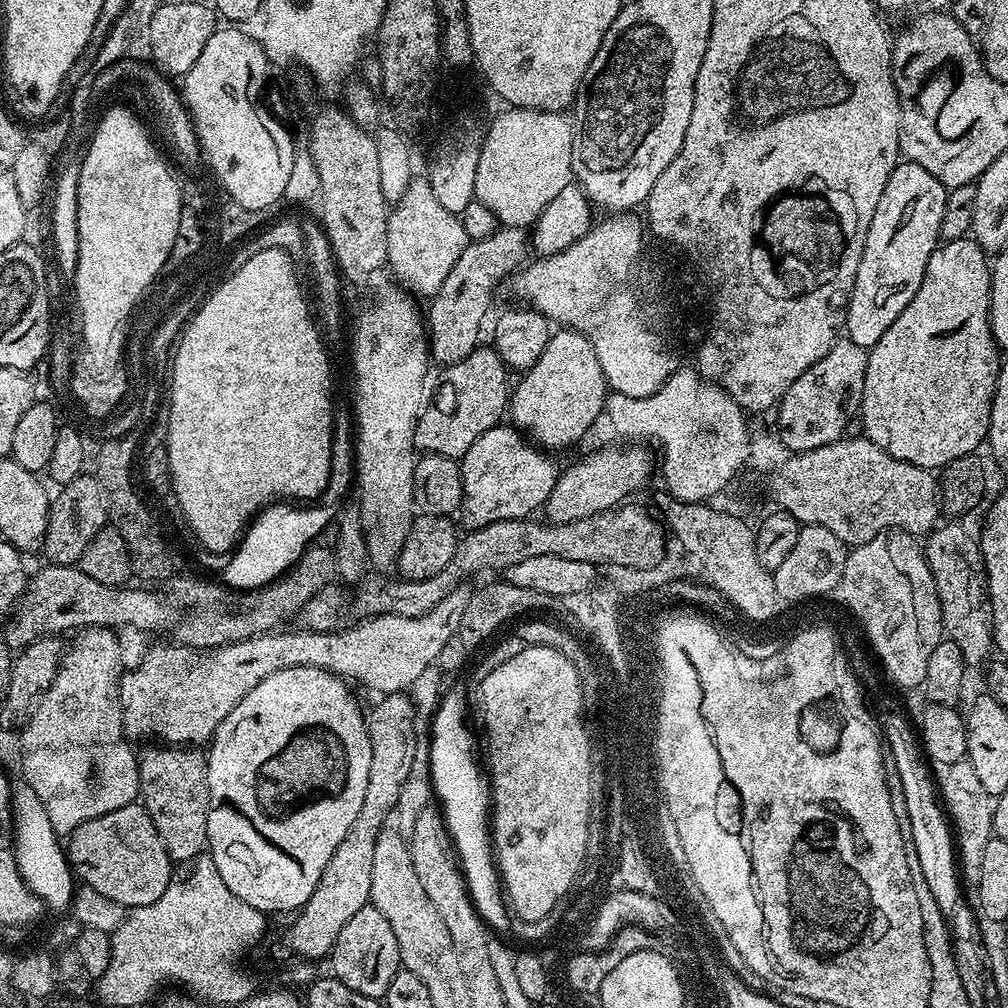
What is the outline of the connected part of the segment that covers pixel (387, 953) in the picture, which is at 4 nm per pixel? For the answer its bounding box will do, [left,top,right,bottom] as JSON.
[330,902,401,1001]

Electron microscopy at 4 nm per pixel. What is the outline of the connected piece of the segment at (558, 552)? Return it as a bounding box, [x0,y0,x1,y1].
[352,502,665,618]

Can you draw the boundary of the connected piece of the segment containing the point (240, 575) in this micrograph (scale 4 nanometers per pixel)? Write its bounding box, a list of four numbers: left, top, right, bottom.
[223,500,339,592]

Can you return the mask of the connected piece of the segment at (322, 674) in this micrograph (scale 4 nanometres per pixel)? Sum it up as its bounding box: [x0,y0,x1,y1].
[206,666,370,913]

